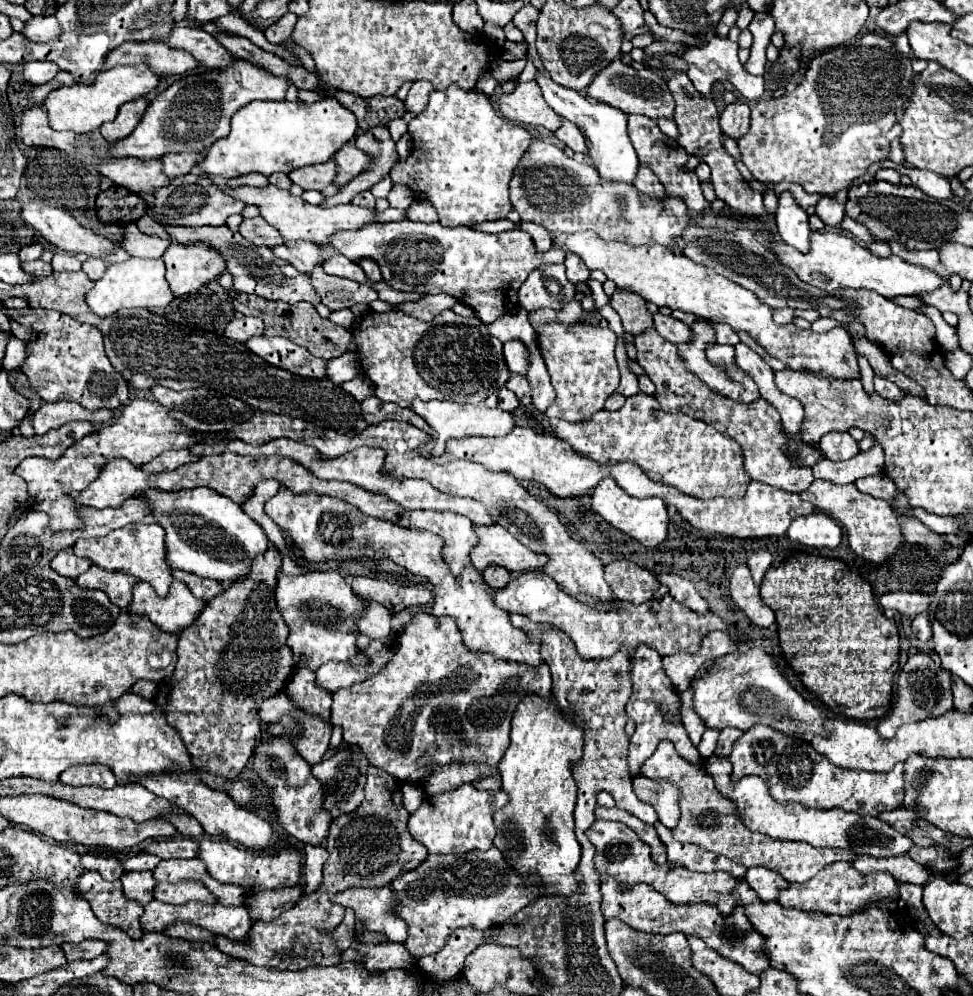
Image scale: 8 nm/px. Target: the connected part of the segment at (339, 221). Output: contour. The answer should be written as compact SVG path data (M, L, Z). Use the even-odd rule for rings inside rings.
M269 184L267 188L225 188L225 192L229 192L233 198L243 200L245 204L255 204L259 206L261 216L279 230L279 234L283 236L285 242L289 240L309 240L315 242L319 246L329 244L329 238L337 232L337 230L359 230L363 226L369 224L377 224L375 216L377 210L375 208L365 208L365 206L355 206L355 204L341 204L341 206L333 206L333 208L321 208L321 206L313 206L309 202L305 202L303 198L293 196L289 190L277 188L273 184Z

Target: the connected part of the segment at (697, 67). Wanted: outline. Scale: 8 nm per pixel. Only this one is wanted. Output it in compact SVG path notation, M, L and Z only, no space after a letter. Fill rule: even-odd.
M713 36L705 48L689 48L685 56L681 56L687 62L687 76L691 78L693 86L707 98L711 98L711 84L715 80L729 80L747 100L755 102L763 96L763 76L753 76L745 68L741 68L741 62L737 58L737 42L731 42L729 38Z

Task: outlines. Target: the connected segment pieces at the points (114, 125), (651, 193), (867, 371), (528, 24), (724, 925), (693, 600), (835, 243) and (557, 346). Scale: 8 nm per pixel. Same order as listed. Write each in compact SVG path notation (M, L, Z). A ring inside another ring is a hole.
M141 98L141 100L133 100L133 102L123 104L123 106L119 108L117 118L115 118L113 122L107 122L107 124L103 124L103 126L99 128L101 134L103 134L103 138L105 138L109 144L127 138L127 136L135 130L135 126L141 122L147 104L149 104L147 98Z
M639 166L639 174L637 174L633 186L639 190L641 196L649 196L649 198L657 198L657 200L665 200L665 196L667 196L663 184L657 180L657 176L647 166Z
M859 356L859 366L861 366L861 382L863 382L863 388L865 388L865 392L867 392L869 396L873 396L873 394L875 394L875 388L873 388L873 378L875 378L873 368L871 368L871 366L867 364L867 360L861 358L861 356Z
M527 4L527 6L523 6L523 8L513 16L513 24L515 24L515 26L523 32L523 36L525 36L525 42L527 42L527 56L533 60L533 64L535 64L535 68L537 68L539 72L545 72L537 48L535 48L535 36L537 36L535 24L537 24L538 16L539 10L533 8L531 4Z
M603 878L601 880L601 894L603 894L601 912L603 912L605 918L623 920L625 924L629 924L635 930L653 932L653 934L655 932L661 932L661 934L681 932L681 934L699 936L717 954L741 964L745 970L749 970L753 974L761 974L761 972L771 968L769 958L763 956L765 936L761 936L757 930L753 930L753 926L749 924L749 920L745 916L743 906L737 906L727 916L717 912L717 908L713 908L713 904L691 904L691 906L683 904L683 906L677 906L677 904L671 904L663 894L657 894L647 884L635 884L633 888L621 890L621 886L615 878Z
M657 574L657 580L669 588L669 596L673 596L679 604L685 604L689 610L705 614L711 612L707 600L695 590L695 586L677 574Z
M813 232L811 250L807 254L801 254L783 242L769 244L769 248L777 252L777 258L783 264L787 264L791 270L795 270L795 274L803 282L827 292L835 292L841 288L867 288L879 292L885 298L897 298L897 296L915 296L923 292L933 292L941 284L945 284L945 278L933 270L927 270L917 264L909 264L895 254L887 258L873 256L863 244L837 232Z
M547 324L537 338L541 356L545 360L551 384L557 392L555 402L547 408L549 418L587 420L593 412L601 410L607 396L619 386L619 368L615 360L617 336L609 328L573 324L565 330L561 324Z

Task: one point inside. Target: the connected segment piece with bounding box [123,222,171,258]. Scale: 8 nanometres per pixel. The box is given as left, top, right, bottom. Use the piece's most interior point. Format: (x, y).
(137, 244)

